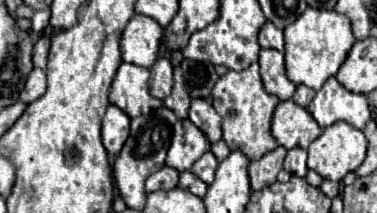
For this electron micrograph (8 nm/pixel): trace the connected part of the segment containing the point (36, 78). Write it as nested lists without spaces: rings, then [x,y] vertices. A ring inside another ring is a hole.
[[[33,69],[25,81],[25,87],[19,95],[19,101],[23,103],[33,103],[35,99],[39,99],[45,93],[45,71],[43,69]]]

